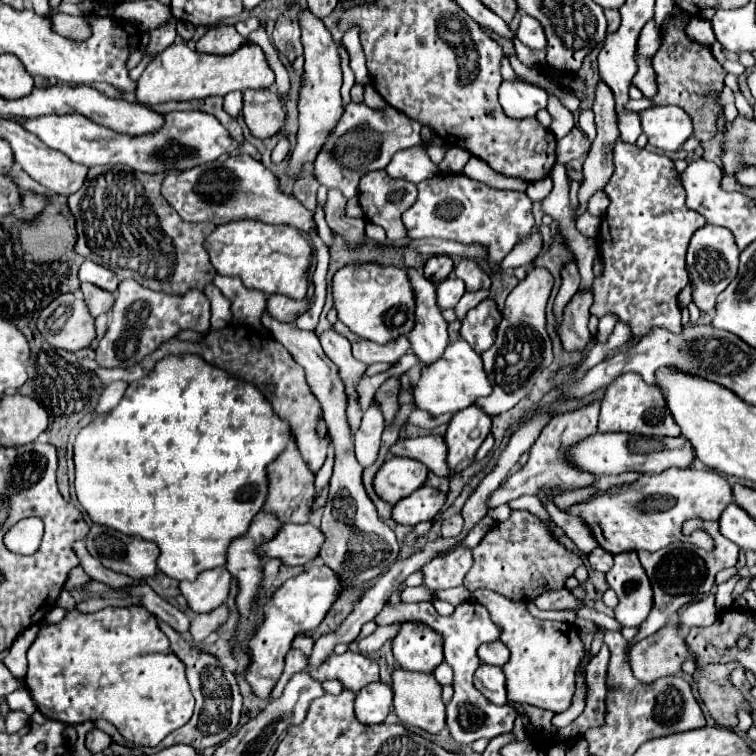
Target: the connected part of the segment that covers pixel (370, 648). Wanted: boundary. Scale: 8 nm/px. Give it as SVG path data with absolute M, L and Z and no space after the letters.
M399 622L389 624L389 626L377 626L377 630L375 630L371 636L359 640L359 650L365 652L365 654L367 654L367 652L375 652L375 650L379 650L387 640L391 640L397 632L399 632Z

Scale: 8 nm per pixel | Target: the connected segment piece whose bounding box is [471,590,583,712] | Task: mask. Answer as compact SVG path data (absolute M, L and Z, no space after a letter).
M491 590L471 592L471 600L483 604L491 620L501 628L499 640L509 648L511 658L503 666L507 678L507 698L519 704L531 704L551 712L565 712L575 694L575 670L583 658L583 644L573 624L537 620L529 614L527 602L507 600Z

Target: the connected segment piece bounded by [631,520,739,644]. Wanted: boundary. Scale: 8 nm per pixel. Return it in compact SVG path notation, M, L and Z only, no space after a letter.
M691 520L683 526L683 534L689 536L693 530L703 530L713 538L713 550L703 550L691 542L677 542L677 544L669 544L667 548L661 548L657 552L643 552L639 550L639 560L641 566L645 568L651 586L653 586L653 596L655 596L655 604L651 614L647 616L647 620L641 624L641 630L637 634L637 638L631 640L631 644L635 644L641 638L647 638L651 634L655 634L659 628L663 628L667 624L667 620L671 618L671 614L675 614L677 610L681 610L685 604L689 604L695 596L699 594L709 594L713 584L715 584L715 574L723 568L731 568L737 564L737 552L739 548L729 542L727 538L721 536L719 532L719 524L711 522L711 524L701 524L699 520Z

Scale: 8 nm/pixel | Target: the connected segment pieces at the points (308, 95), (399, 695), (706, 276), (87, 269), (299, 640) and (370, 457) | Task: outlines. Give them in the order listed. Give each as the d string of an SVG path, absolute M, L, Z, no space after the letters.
M307 8L299 14L299 26L301 26L301 42L305 48L305 80L299 96L299 132L297 132L297 144L291 154L289 172L297 176L301 172L301 166L305 162L313 162L319 154L319 148L323 146L327 134L335 124L339 122L339 116L343 114L341 108L341 66L339 66L339 50L337 44L331 38L331 32L325 28L325 24L315 18Z
M395 666L395 670L391 672L391 690L395 694L395 714L403 724L417 726L429 734L439 734L445 728L445 704L441 700L441 684L435 680L433 674L407 672Z
M703 226L693 234L687 250L687 272L693 290L693 302L701 308L701 312L713 312L717 296L737 276L737 266L739 248L735 244L735 238L731 236L731 230L723 226Z
M85 260L81 264L79 280L81 282L91 282L91 284L103 288L103 290L109 290L109 292L117 292L117 286L119 286L119 278L111 270L103 268L103 266L99 266L91 260Z
M301 632L299 636L295 636L295 640L293 640L293 648L303 650L307 656L311 654L313 644L315 644L315 638L313 638L313 636L309 636L309 634L303 634L303 632Z
M373 400L367 412L363 414L361 428L355 434L355 456L361 466L371 466L377 460L383 428L385 428L383 414L379 412L379 406Z

